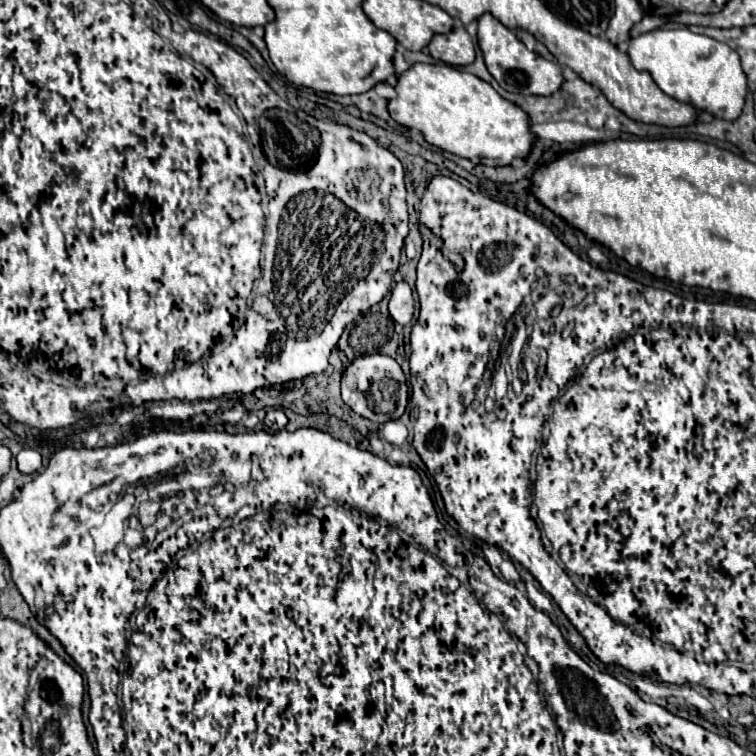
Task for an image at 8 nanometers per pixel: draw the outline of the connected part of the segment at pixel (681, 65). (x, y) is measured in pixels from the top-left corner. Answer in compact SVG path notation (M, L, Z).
M688 28L652 30L652 32L640 34L628 42L628 56L636 70L650 72L650 76L654 78L654 82L658 84L658 88L664 94L668 94L680 102L686 102L686 104L694 106L696 110L710 112L722 120L736 120L744 108L744 100L748 94L746 74L740 66L740 56L724 42L718 42L718 40L702 36L702 34L694 34Z

